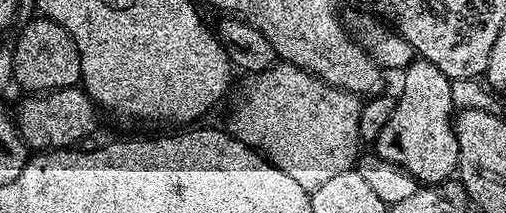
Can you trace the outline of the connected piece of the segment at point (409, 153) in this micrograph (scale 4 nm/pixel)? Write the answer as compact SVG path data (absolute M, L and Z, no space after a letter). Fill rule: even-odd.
M422 60L412 61L402 71L401 78L403 91L397 94L393 116L389 116L385 128L381 128L373 144L374 153L380 154L386 162L408 170L420 184L448 181L459 165L451 103L452 79L446 78L441 68Z

